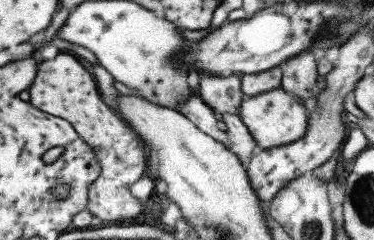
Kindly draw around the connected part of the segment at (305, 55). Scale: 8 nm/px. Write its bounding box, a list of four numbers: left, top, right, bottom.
[281,49,318,103]

